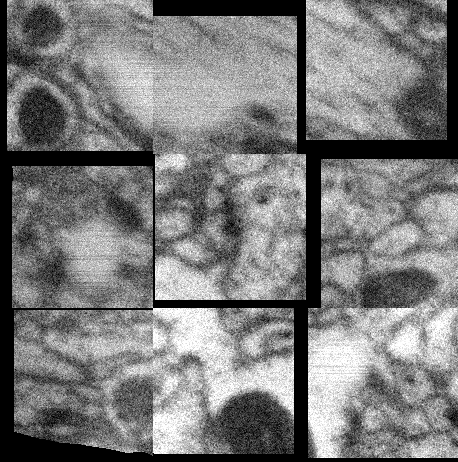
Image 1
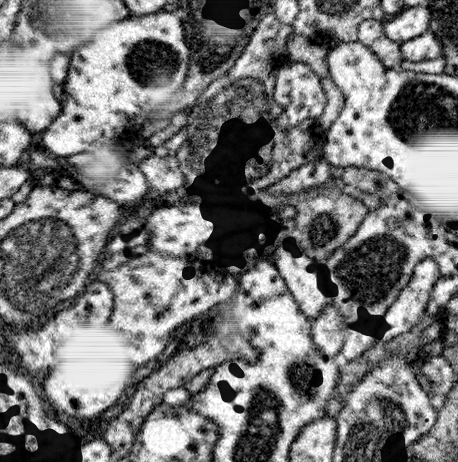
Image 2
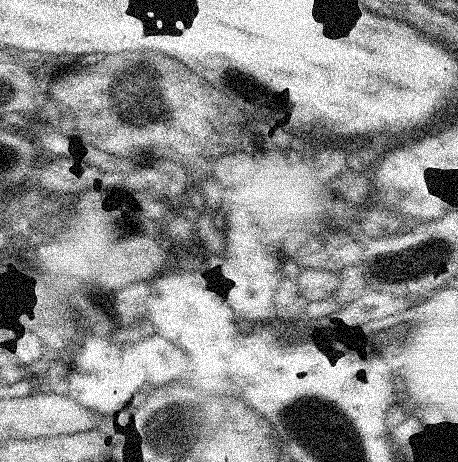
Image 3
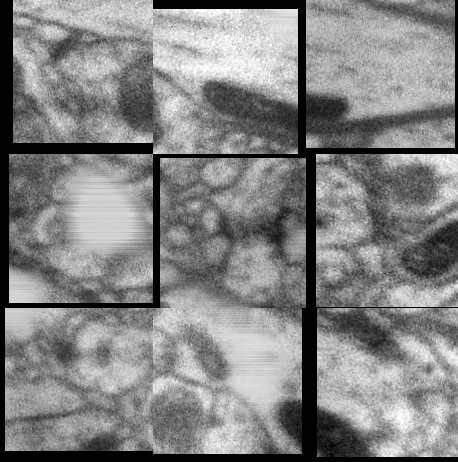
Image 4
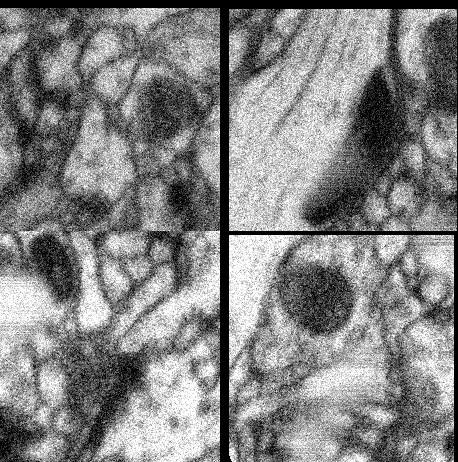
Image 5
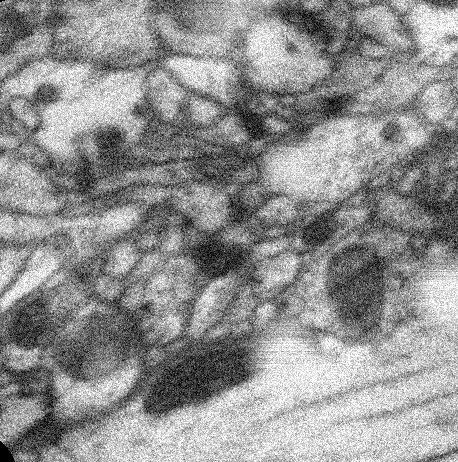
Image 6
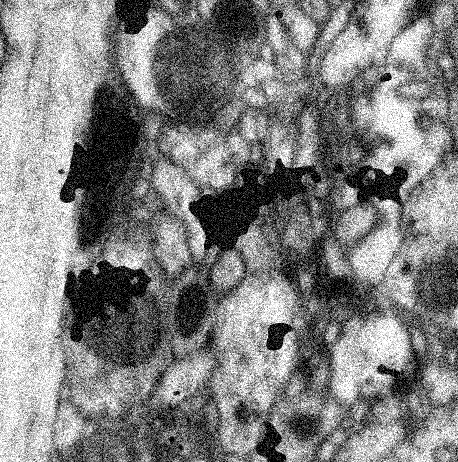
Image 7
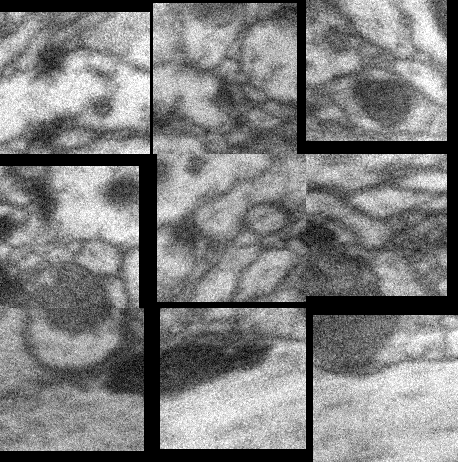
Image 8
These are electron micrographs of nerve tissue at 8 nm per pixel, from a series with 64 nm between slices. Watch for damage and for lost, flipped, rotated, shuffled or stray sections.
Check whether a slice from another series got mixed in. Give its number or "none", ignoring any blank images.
2

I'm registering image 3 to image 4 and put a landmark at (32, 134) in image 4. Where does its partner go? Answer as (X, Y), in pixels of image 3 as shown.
(13, 141)

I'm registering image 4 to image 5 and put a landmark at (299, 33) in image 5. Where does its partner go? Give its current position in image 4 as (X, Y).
(386, 5)

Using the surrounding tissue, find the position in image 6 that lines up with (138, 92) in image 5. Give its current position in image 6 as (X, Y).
(198, 43)

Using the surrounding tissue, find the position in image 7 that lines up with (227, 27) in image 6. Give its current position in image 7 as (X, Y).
(412, 303)

